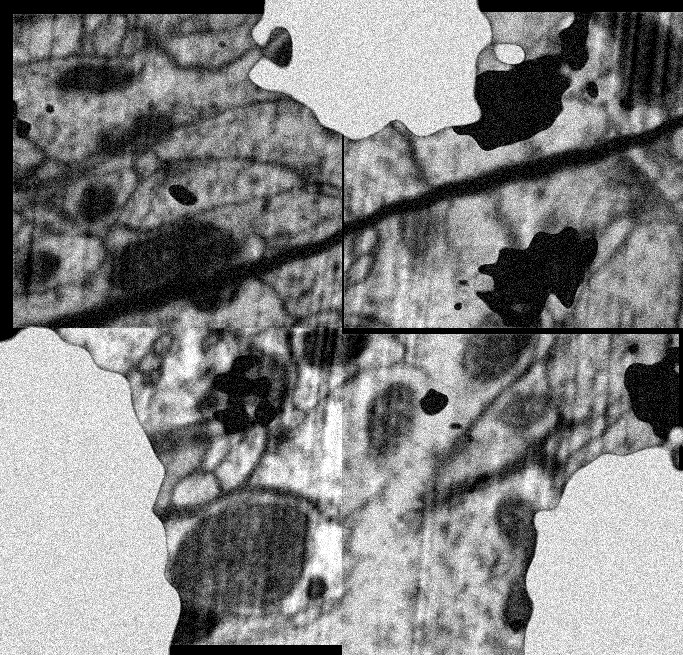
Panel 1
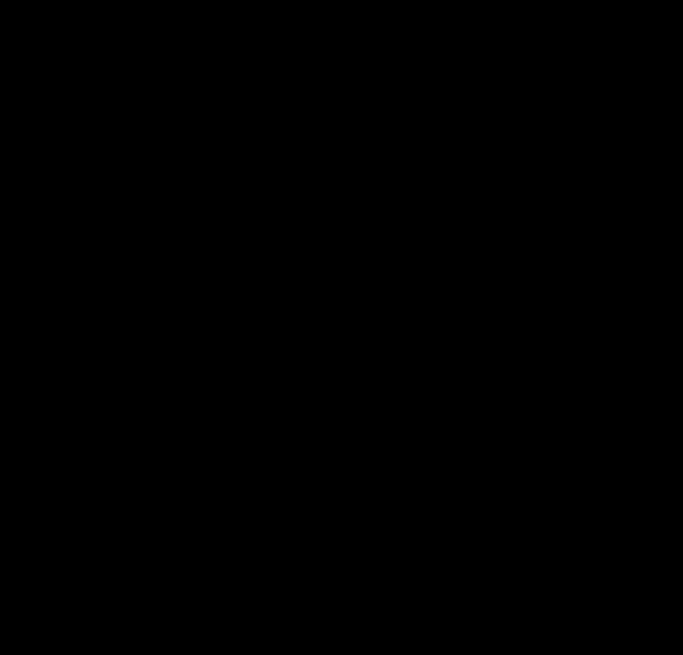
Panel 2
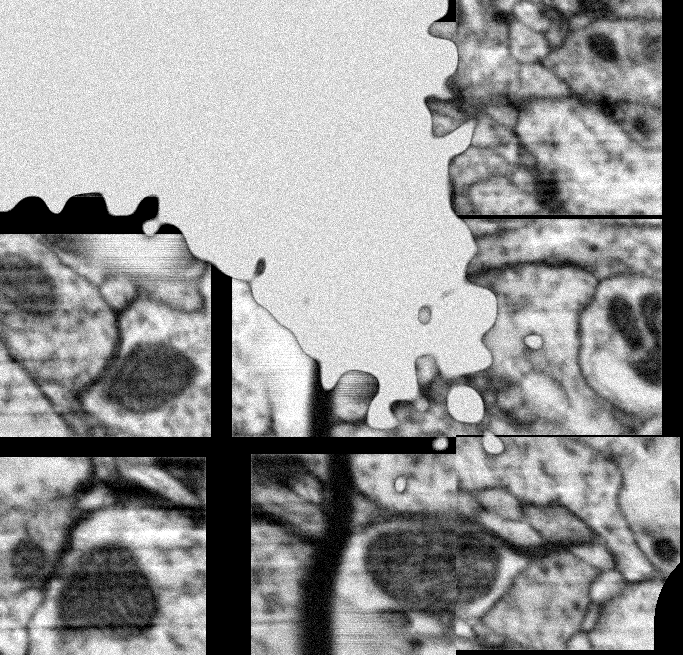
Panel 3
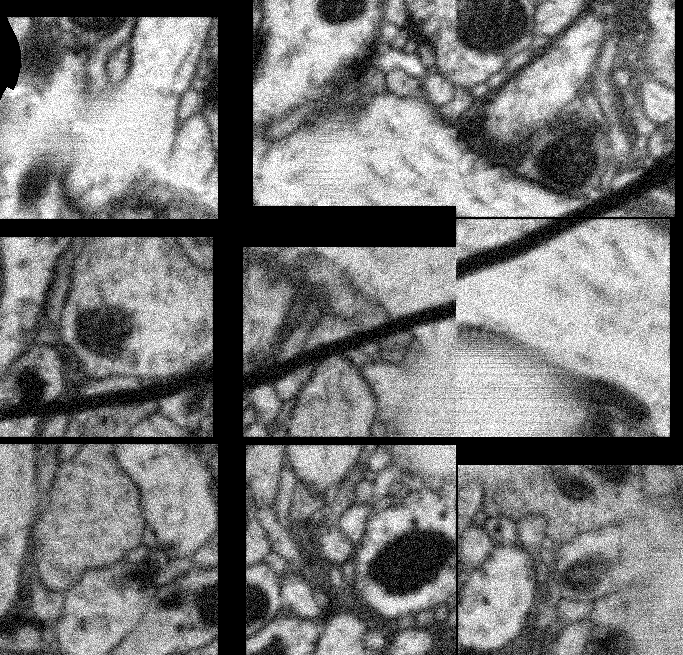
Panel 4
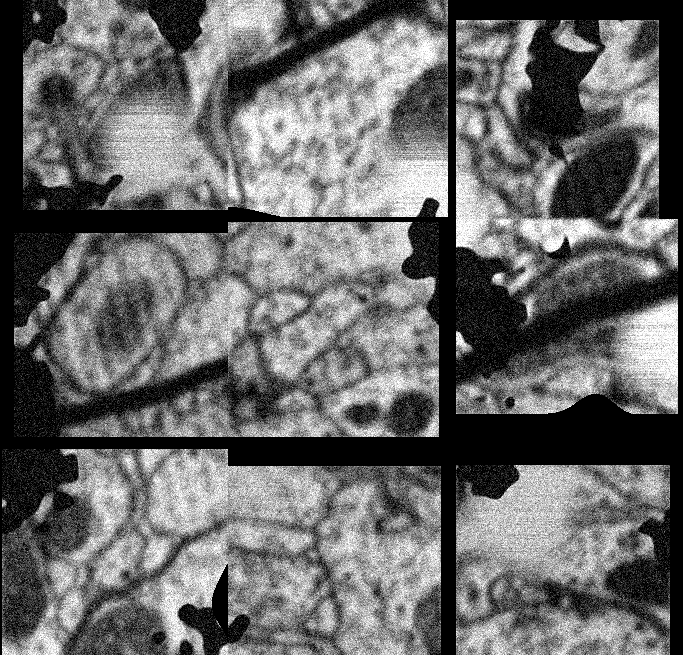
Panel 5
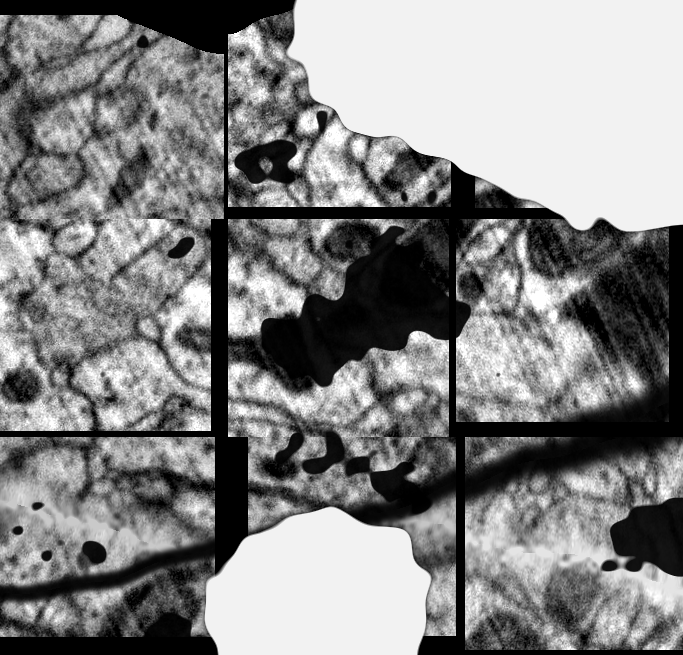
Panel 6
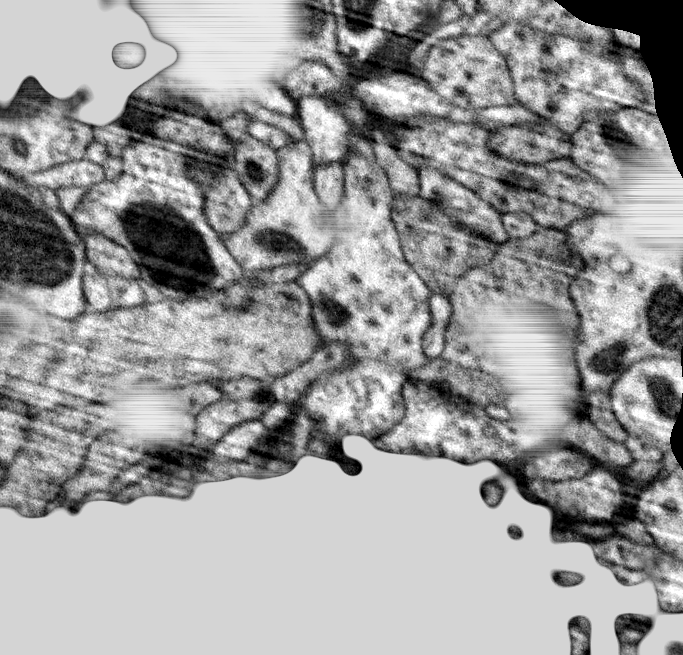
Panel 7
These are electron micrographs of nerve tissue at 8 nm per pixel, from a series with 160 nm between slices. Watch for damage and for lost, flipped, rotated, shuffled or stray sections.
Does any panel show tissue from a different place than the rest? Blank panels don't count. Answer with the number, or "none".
4

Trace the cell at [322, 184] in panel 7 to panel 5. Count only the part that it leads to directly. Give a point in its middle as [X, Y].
[469, 120]

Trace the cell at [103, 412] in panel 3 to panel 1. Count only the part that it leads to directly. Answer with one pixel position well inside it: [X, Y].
[370, 166]

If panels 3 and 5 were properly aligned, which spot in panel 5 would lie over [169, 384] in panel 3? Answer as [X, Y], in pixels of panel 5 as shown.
[426, 619]

